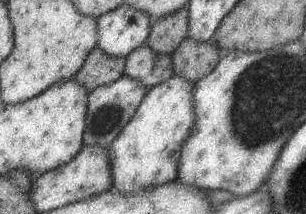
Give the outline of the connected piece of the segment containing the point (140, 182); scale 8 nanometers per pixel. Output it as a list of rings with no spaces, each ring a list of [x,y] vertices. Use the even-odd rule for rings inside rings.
[[[175,74],[169,80],[152,86],[131,122],[107,146],[112,160],[112,184],[123,194],[162,185],[178,178],[181,149],[196,123],[194,88],[193,81]]]

